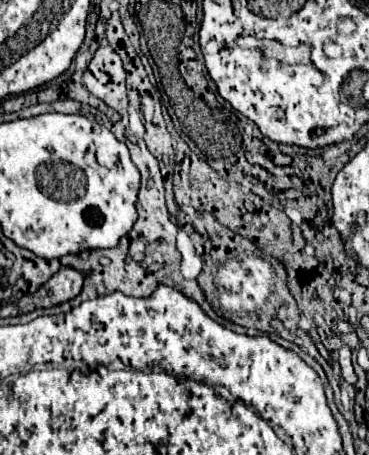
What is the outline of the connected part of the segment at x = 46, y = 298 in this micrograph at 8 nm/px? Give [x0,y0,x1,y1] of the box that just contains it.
[32,267,82,307]

